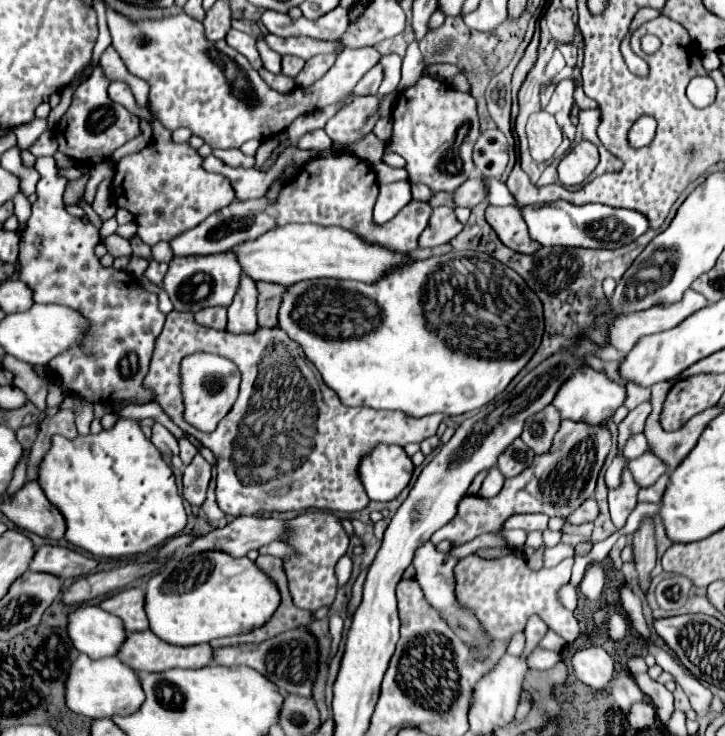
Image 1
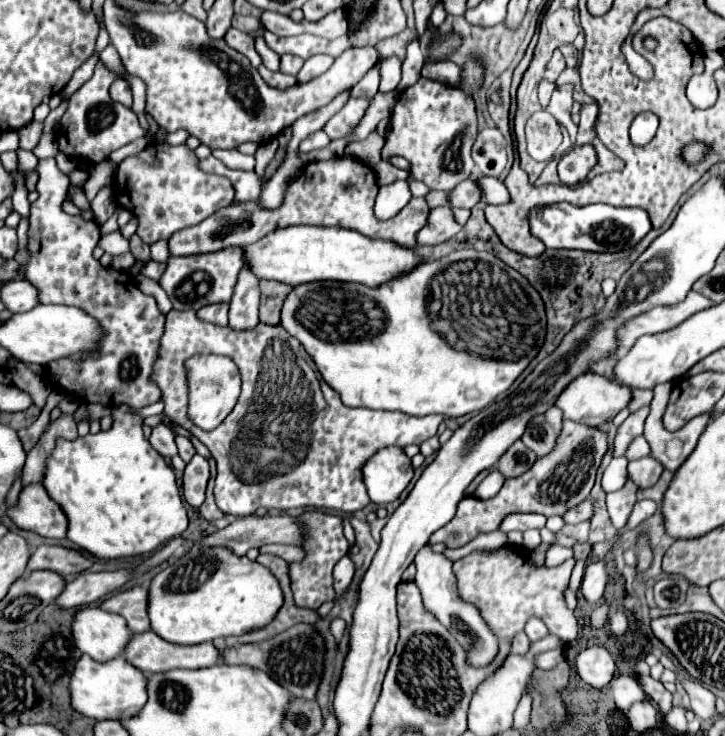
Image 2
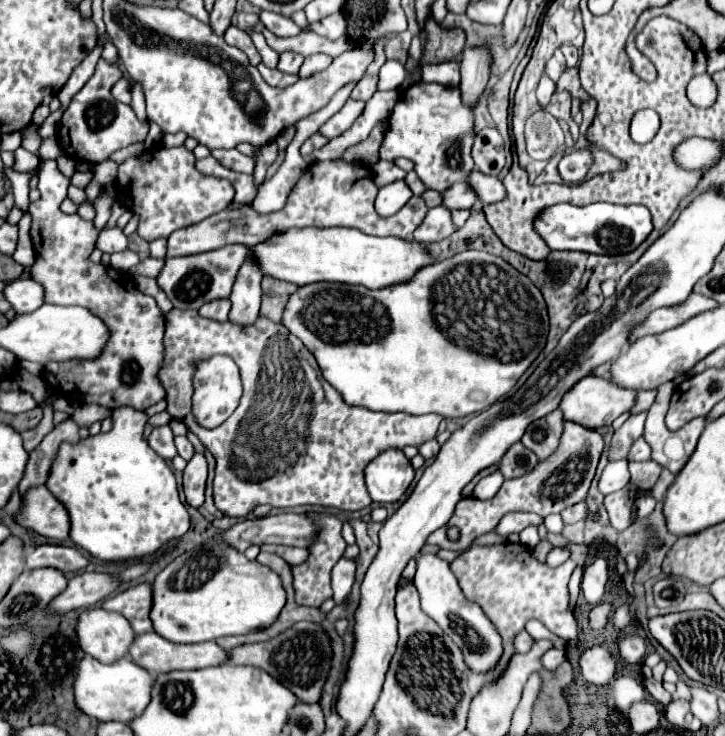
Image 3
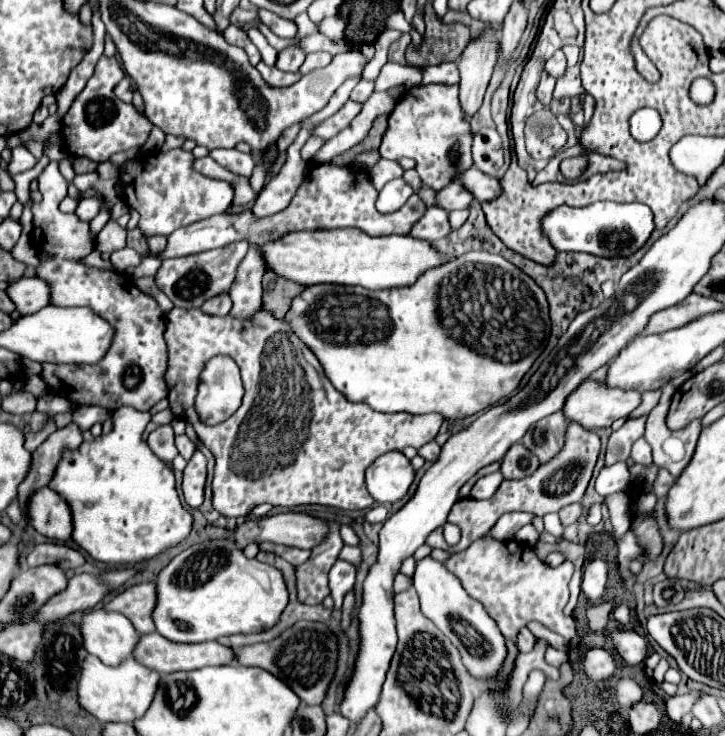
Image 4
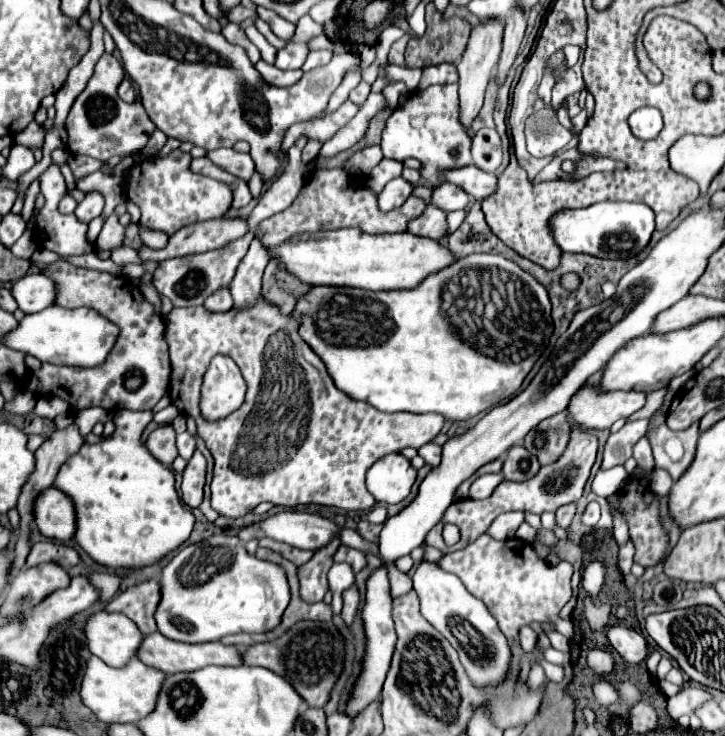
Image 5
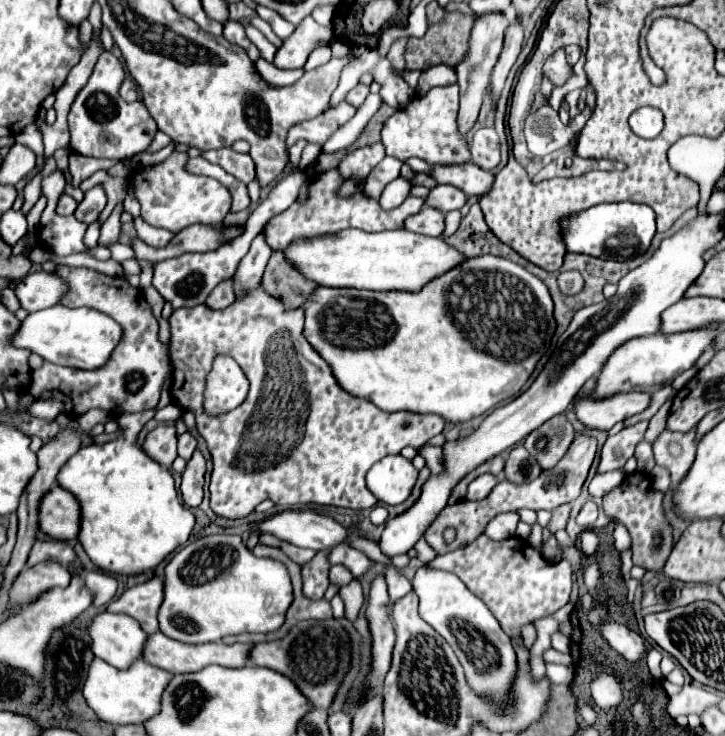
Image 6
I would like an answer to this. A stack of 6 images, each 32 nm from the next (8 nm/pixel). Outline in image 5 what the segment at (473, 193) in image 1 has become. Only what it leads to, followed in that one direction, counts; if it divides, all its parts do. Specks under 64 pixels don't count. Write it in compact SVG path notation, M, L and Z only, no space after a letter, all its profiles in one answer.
M440 184L438 188L432 190L432 206L442 208L444 212L462 210L470 200L472 198L462 188L456 188L454 184Z

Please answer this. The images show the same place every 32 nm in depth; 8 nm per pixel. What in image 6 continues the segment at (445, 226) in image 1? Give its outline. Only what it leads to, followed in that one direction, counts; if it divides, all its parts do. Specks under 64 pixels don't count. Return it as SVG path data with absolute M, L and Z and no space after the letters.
M424 206L418 214L412 214L408 220L404 220L404 228L426 236L440 236L444 230L444 214L436 208Z

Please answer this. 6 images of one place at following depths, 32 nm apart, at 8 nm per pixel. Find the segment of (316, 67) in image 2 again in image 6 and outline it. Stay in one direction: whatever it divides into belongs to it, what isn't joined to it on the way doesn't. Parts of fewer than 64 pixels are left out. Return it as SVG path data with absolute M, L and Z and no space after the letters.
M316 48L316 50L310 54L310 58L308 58L308 62L306 62L304 70L312 70L312 68L322 66L322 64L326 64L326 62L328 62L328 56L324 56L324 54L322 54L322 48Z

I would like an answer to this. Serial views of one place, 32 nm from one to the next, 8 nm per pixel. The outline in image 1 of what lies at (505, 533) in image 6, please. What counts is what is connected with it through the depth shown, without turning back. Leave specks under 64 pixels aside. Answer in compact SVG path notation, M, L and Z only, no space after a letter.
M514 514L504 522L504 530L522 528L522 530L544 530L548 524L548 516L544 514Z

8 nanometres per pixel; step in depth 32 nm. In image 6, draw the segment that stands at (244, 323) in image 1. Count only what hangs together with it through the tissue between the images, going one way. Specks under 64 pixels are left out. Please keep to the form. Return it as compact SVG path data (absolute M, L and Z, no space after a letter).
M260 232L248 250L248 254L240 260L238 272L236 272L236 296L242 294L242 290L256 288L262 280L262 272L266 268L266 262L272 254L272 248L266 244L264 232Z

